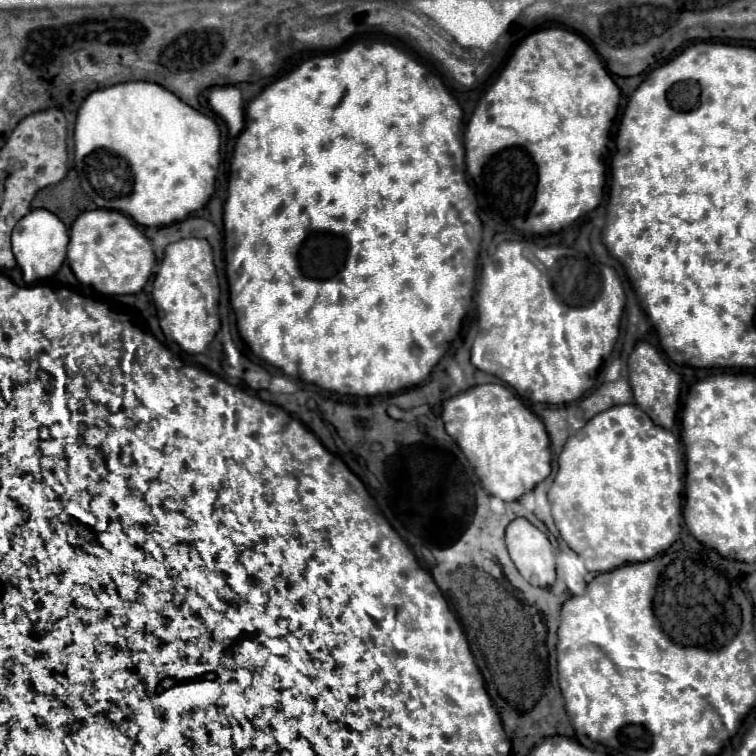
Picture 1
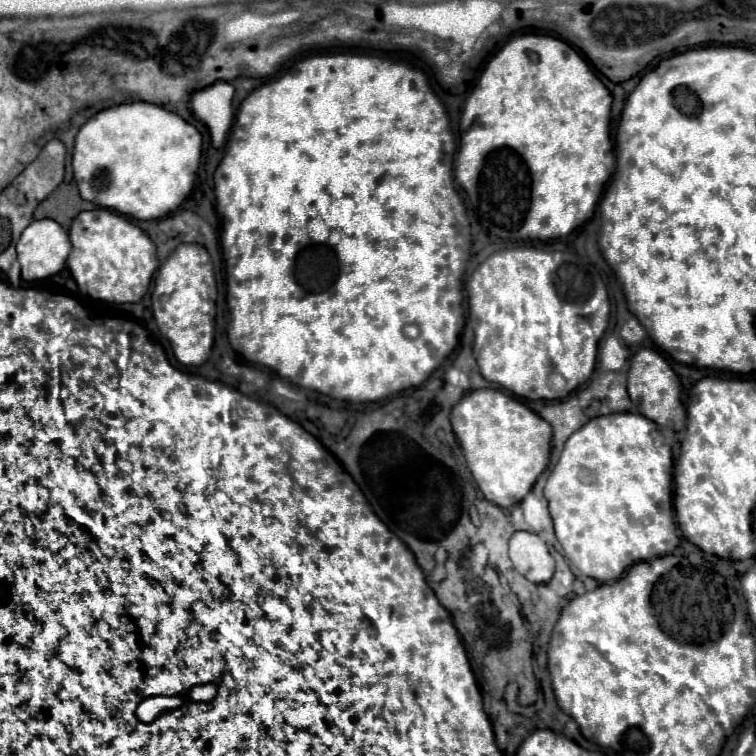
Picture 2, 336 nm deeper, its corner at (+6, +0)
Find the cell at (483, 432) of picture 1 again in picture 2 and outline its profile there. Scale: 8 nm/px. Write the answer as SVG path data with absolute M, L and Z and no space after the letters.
M484 388L468 392L452 408L450 422L484 498L502 508L516 506L548 466L552 438L550 424L500 390Z

